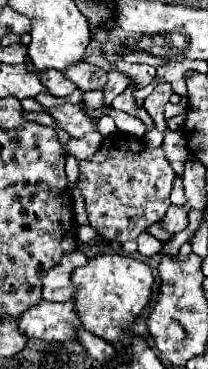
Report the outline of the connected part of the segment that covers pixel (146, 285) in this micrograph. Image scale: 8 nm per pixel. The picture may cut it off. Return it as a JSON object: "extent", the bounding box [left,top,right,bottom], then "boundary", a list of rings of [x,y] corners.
{"extent":[74,255,154,353],"boundary":[[[96,255],[88,261],[88,265],[78,267],[74,271],[74,281],[78,285],[78,293],[74,303],[78,307],[78,315],[82,319],[82,327],[98,337],[106,339],[116,347],[118,353],[124,353],[122,337],[130,323],[148,307],[154,287],[152,269],[132,257],[124,255]]]}

